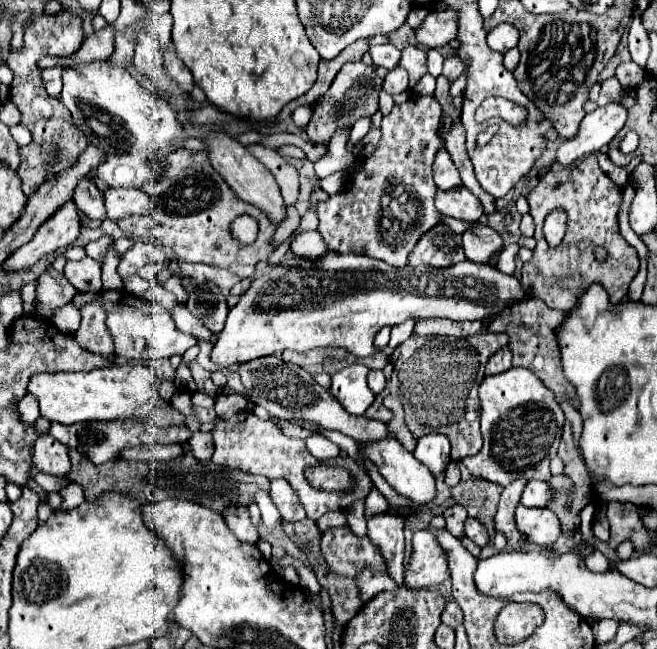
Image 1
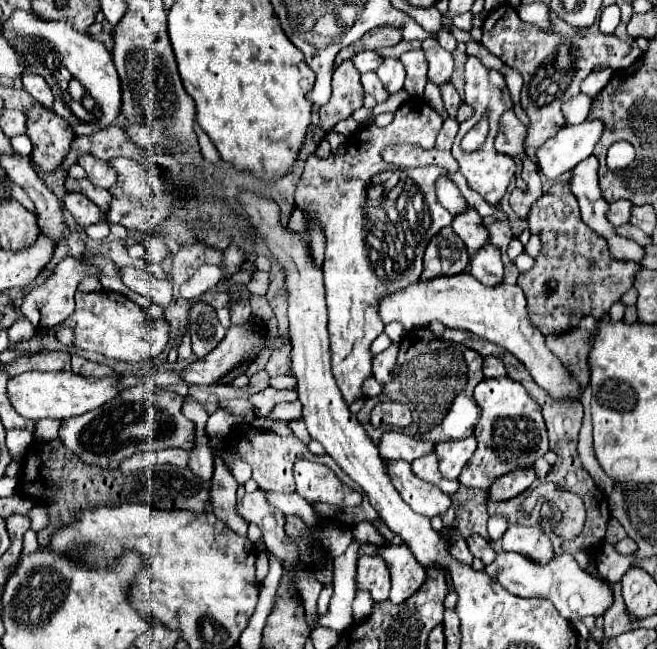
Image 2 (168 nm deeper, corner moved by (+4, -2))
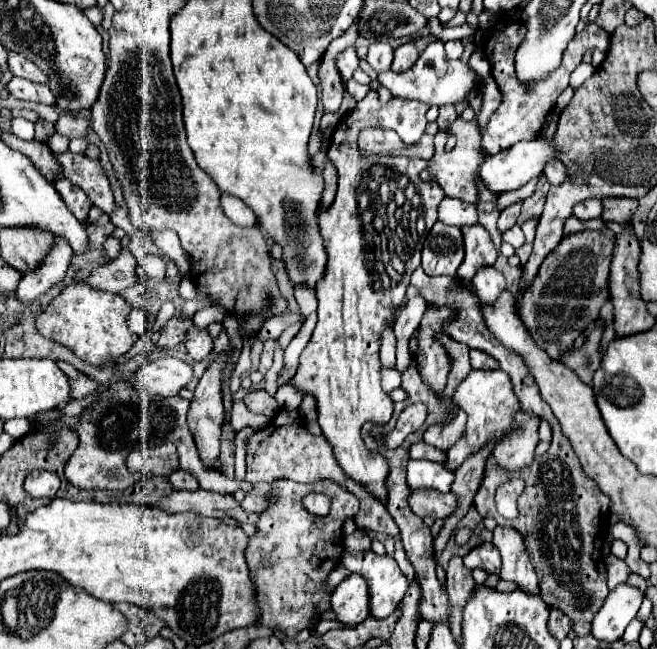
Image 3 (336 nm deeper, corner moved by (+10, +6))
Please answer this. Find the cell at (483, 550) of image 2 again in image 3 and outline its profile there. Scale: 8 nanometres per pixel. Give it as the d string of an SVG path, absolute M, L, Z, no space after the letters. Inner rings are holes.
M483 543L475 547L469 555L463 559L467 569L483 569L487 573L499 573L501 571L501 559L497 549L491 543Z

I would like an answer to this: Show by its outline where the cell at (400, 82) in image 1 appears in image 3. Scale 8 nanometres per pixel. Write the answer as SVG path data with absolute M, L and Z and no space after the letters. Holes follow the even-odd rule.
M381 41L373 43L373 45L369 47L367 61L369 61L369 65L371 65L377 73L389 71L391 61L393 61L393 47L391 47L389 43L381 43Z

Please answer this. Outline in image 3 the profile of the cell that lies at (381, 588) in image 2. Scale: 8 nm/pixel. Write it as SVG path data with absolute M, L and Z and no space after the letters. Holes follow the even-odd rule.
M351 573L341 585L337 585L331 595L331 609L335 619L347 629L365 621L369 617L369 593L363 577Z

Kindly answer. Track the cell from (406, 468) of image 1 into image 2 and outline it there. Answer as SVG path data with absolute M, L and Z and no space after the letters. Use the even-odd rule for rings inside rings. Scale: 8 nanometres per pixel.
M385 461L385 469L387 469L387 475L389 475L393 487L399 491L403 501L415 513L433 517L433 515L441 515L451 505L451 499L447 493L443 493L439 487L415 477L415 473L411 473L411 463Z

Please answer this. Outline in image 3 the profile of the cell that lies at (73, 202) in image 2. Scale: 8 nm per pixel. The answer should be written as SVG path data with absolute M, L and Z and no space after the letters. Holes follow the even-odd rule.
M57 179L55 181L57 185L57 191L61 193L65 205L69 207L69 211L81 221L85 223L87 221L87 213L91 209L91 201L89 197L85 195L83 189L77 189L77 185L73 185L71 181L65 181L65 179Z

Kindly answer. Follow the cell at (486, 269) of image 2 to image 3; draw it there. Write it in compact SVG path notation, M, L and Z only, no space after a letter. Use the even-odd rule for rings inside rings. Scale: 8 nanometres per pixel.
M483 267L473 277L473 287L483 305L495 305L497 297L507 289L505 277L497 273L493 267Z

